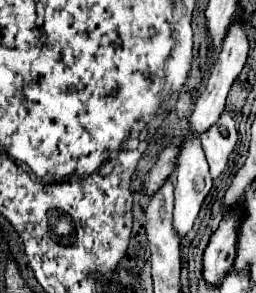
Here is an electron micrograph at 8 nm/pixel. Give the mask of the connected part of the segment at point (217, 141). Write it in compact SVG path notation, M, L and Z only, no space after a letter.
M224 111L222 117L218 119L218 123L212 125L212 129L208 129L208 133L204 133L204 137L200 137L200 141L202 141L206 161L210 165L210 175L212 175L212 179L216 179L226 169L228 157L234 151L236 141L238 141L236 123L234 123L232 115L228 111Z

